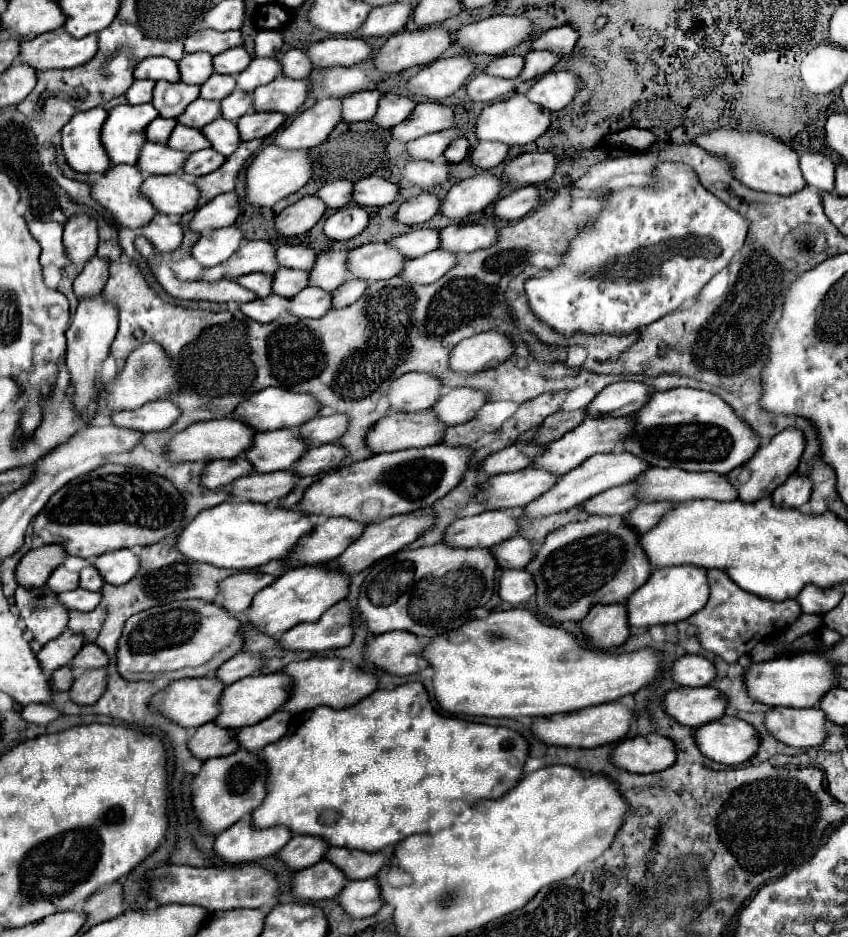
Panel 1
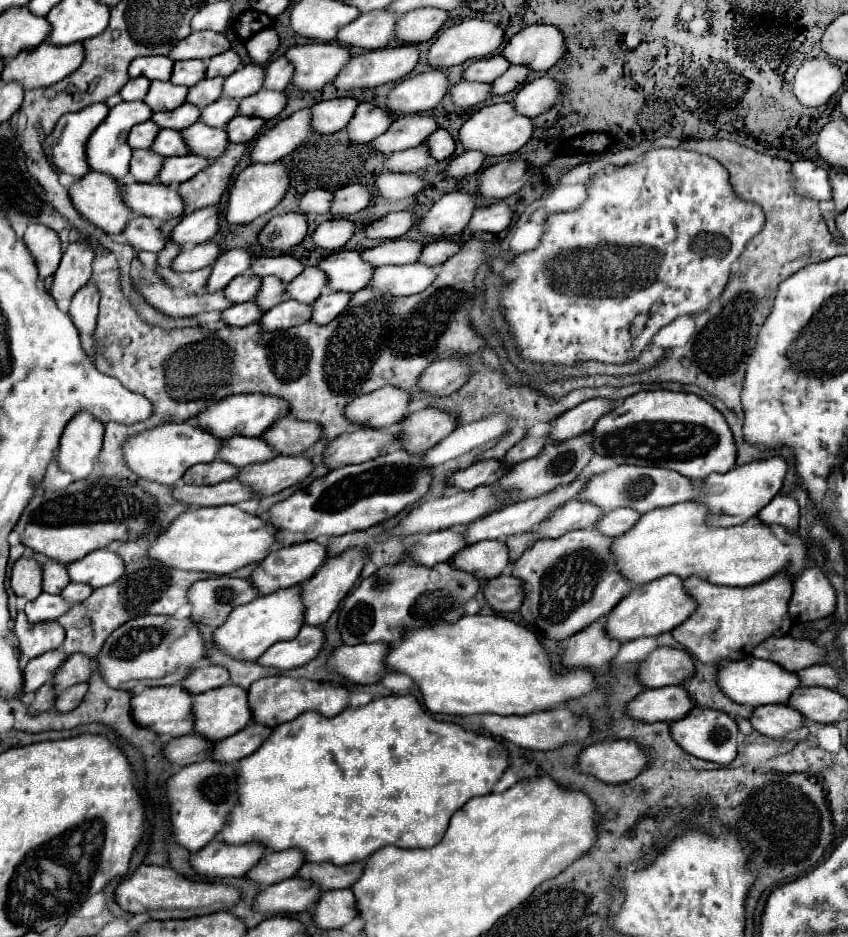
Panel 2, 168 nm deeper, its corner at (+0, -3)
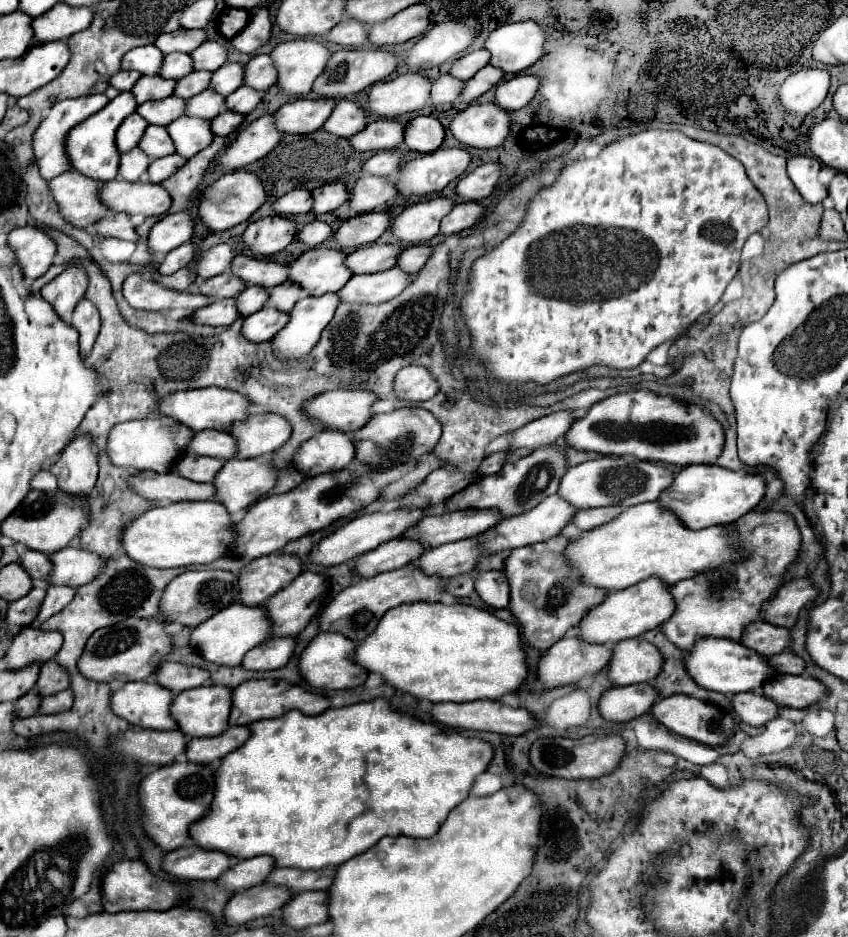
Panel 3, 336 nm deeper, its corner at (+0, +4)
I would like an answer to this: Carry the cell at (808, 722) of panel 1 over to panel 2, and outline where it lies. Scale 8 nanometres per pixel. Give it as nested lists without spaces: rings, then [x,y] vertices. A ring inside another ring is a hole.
[[[761,705],[751,715],[751,725],[771,739],[783,739],[805,725],[805,717],[791,705]]]

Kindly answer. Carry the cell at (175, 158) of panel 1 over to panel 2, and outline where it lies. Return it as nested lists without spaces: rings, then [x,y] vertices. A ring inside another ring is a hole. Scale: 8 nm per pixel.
[[[135,149],[133,157],[131,157],[129,173],[131,173],[131,177],[135,181],[151,183],[151,181],[155,181],[159,177],[163,161],[165,161],[165,157],[161,157],[153,149]]]

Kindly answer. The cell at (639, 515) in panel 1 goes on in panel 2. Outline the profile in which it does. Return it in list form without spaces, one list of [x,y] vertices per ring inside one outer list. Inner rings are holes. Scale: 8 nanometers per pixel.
[[[615,509],[615,511],[605,513],[603,519],[599,519],[599,523],[595,527],[599,527],[599,531],[603,535],[619,537],[619,535],[627,533],[639,519],[641,519],[641,515],[635,509]]]

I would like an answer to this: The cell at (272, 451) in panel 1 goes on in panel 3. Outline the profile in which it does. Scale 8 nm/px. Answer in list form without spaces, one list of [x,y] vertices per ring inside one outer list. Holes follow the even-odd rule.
[[[201,430],[193,434],[189,446],[185,448],[185,454],[229,460],[231,456],[235,456],[235,440],[227,432]]]

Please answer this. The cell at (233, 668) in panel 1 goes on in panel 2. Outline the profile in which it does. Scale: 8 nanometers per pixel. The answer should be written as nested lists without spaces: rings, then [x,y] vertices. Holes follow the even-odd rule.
[[[205,665],[205,667],[197,667],[193,673],[187,675],[187,681],[183,681],[181,685],[189,691],[189,693],[205,693],[217,687],[223,687],[229,681],[229,671],[221,665]]]

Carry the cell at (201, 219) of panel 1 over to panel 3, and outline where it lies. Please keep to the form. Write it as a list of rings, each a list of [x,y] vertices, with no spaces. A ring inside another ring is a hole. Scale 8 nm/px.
[[[177,212],[161,218],[151,230],[147,238],[149,252],[155,254],[167,254],[175,250],[177,246],[185,244],[193,236],[193,220],[187,212]]]

